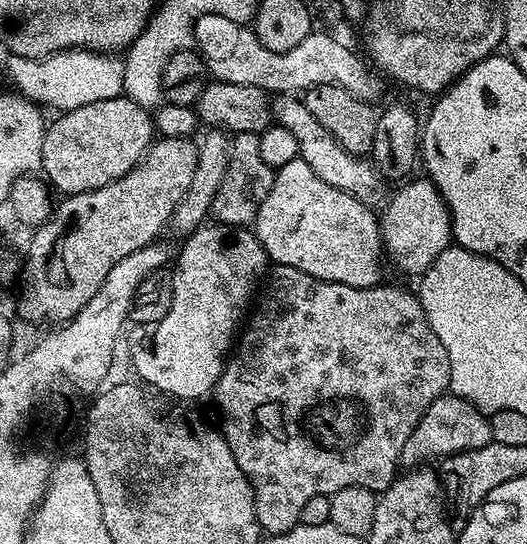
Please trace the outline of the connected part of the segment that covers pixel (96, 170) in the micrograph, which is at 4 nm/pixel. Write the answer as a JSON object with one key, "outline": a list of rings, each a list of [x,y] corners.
{"outline":[[[110,94],[55,116],[58,117],[45,125],[41,171],[66,196],[96,190],[124,178],[141,162],[156,136],[151,113],[123,94]]]}

